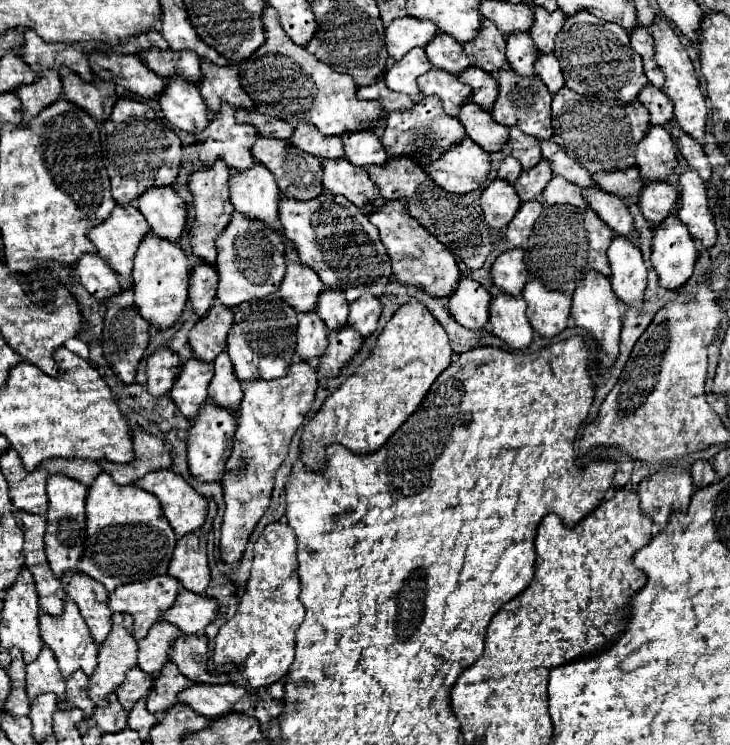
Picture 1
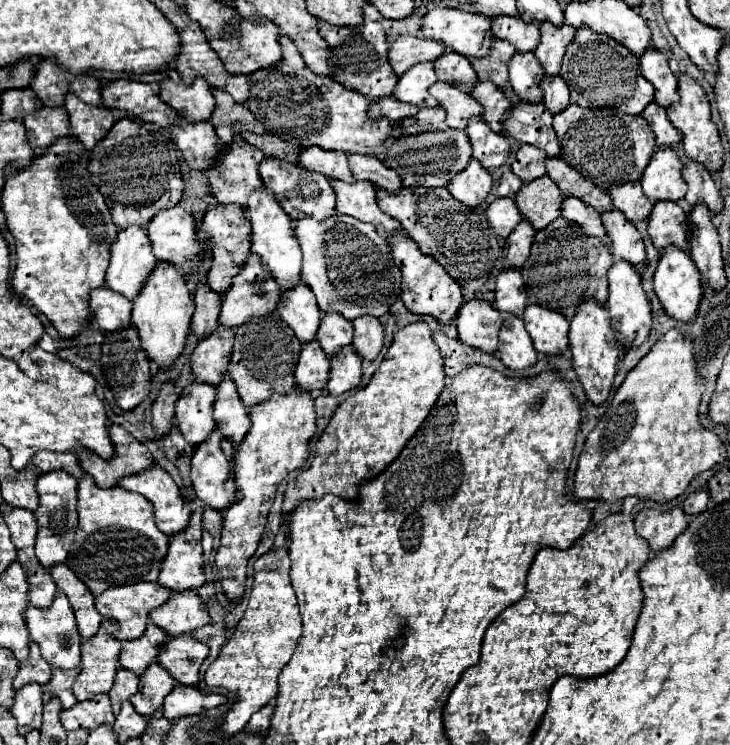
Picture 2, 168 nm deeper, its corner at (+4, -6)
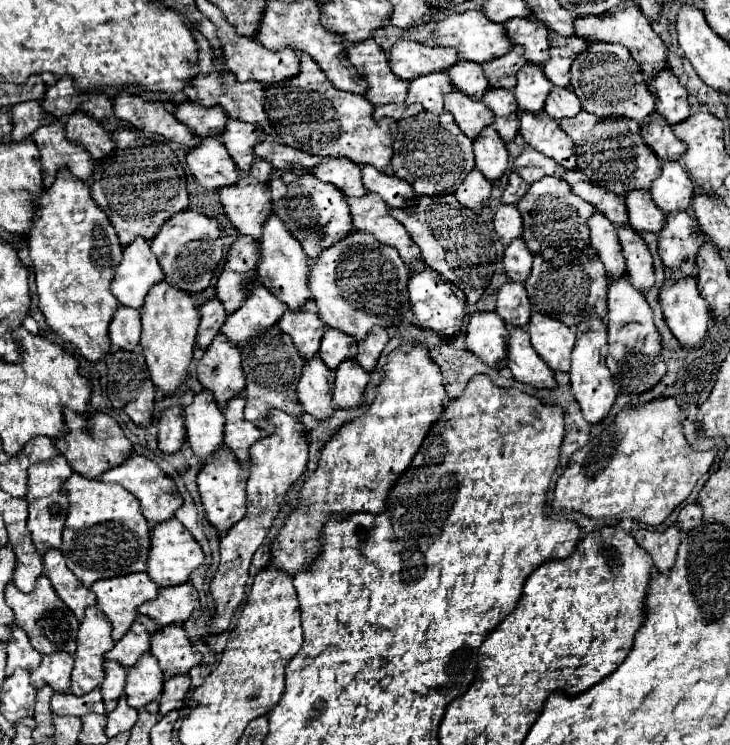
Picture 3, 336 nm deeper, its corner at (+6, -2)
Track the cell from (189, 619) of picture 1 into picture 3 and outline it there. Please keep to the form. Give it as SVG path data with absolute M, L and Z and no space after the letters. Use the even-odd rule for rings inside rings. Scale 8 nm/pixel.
M182 583L176 587L164 587L160 589L158 597L154 601L146 601L138 611L142 615L152 617L160 625L170 623L186 623L194 609L200 607L200 597L194 585Z

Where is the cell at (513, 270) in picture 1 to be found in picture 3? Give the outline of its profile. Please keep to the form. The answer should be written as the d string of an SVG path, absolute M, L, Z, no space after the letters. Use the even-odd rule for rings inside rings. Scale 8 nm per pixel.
M508 281L500 287L498 291L498 301L496 301L496 313L514 327L524 327L532 315L530 301L526 295L526 289L522 283Z

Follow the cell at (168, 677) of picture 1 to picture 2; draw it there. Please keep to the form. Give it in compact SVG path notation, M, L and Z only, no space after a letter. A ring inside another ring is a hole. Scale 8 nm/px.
M152 663L140 675L140 689L130 697L130 703L140 715L150 717L156 709L162 707L164 697L174 689L174 685L176 681L162 667L158 663Z

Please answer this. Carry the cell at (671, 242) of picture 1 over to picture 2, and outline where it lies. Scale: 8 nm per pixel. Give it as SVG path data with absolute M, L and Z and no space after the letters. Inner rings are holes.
M664 249L662 257L658 261L656 275L654 275L654 291L656 291L664 311L672 319L678 319L684 323L690 323L692 319L696 319L696 311L698 311L704 289L702 289L700 273L688 253L684 253L682 249Z

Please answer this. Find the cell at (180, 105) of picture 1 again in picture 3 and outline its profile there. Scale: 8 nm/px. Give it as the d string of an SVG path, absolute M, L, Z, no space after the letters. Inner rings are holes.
M216 135L204 137L194 149L188 149L186 161L196 181L206 189L216 191L238 181L236 165Z

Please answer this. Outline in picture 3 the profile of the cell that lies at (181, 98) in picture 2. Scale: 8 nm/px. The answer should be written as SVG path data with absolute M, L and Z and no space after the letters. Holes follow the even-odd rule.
M190 99L184 103L178 103L174 115L178 121L186 123L194 135L200 135L200 137L218 135L226 125L226 113L222 111L220 105L206 107Z

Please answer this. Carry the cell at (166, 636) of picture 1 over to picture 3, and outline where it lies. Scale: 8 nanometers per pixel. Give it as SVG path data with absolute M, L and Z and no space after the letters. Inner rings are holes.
M138 615L132 629L106 653L106 659L118 661L124 667L132 667L144 653L150 651L150 637L156 633L158 625L146 617Z

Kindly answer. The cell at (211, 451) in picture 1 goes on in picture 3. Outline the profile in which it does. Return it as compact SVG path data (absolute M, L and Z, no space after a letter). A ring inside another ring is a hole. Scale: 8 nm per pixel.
M222 445L214 455L210 455L204 463L204 467L198 471L198 491L202 499L202 507L206 511L208 521L218 531L228 531L234 523L238 523L246 513L246 479L248 469L244 469L238 459Z

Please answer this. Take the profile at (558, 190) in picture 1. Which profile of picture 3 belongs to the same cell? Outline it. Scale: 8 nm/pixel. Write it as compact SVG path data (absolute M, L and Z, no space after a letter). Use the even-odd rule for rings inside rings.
M594 211L594 215L590 215L588 229L590 229L590 243L598 251L610 279L624 275L626 267L622 247L616 235L616 225L610 223L602 213Z

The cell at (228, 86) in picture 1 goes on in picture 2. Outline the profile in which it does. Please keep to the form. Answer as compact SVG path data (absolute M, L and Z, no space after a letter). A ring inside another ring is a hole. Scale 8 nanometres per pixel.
M212 89L212 91L216 99L216 111L212 113L210 123L214 125L220 141L224 141L226 147L230 147L234 143L234 137L244 131L252 131L260 135L266 133L266 127L262 127L252 117L246 105L236 105L236 101L232 101L228 93L220 93L220 89Z

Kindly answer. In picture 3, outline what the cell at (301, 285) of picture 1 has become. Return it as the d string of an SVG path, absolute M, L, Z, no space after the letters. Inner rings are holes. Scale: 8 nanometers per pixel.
M308 299L298 311L286 311L278 321L280 331L290 333L298 353L304 359L318 355L320 339L324 333L322 319L318 317L318 309L314 299Z

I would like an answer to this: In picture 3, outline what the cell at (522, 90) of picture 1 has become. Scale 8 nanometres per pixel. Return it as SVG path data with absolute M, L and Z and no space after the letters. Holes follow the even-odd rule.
M524 111L520 117L518 133L532 149L544 153L546 157L552 157L566 169L576 169L574 143L552 117L536 117L534 113Z

